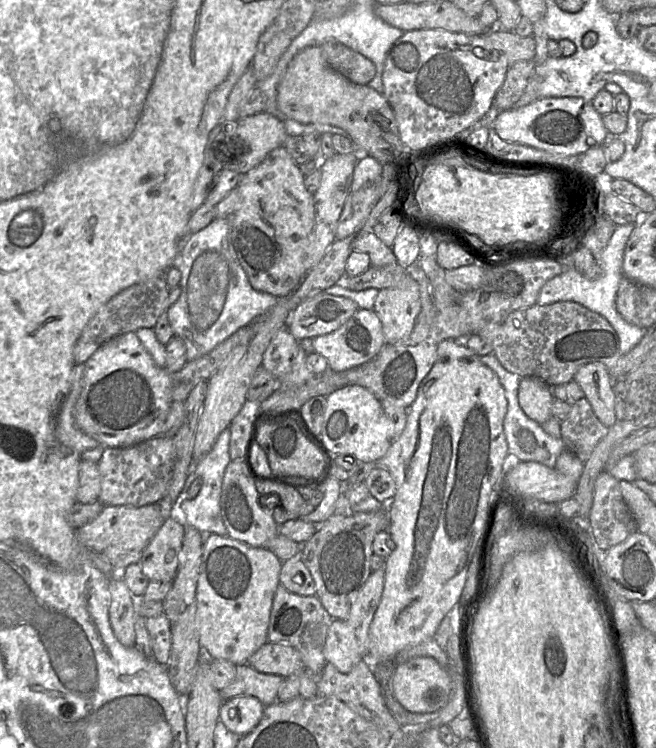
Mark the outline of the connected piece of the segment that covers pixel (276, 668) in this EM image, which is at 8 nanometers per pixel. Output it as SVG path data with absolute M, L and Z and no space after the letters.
M265 643L247 661L247 665L261 673L288 677L306 670L300 653L285 643Z

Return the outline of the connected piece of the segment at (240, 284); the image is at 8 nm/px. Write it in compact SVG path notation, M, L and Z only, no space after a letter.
M215 218L202 230L187 234L176 265L181 272L179 284L181 294L178 300L168 309L168 319L174 335L181 338L186 345L187 362L212 351L238 329L273 307L280 299L252 288L231 244L227 218Z

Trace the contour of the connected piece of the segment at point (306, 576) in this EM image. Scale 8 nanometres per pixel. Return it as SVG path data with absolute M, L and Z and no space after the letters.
M299 556L282 562L279 582L288 591L301 595L316 595L314 580Z

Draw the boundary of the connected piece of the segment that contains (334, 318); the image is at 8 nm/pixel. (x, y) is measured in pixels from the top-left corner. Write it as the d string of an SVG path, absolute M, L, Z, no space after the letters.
M318 293L302 301L290 314L286 328L298 341L329 334L358 310L349 298Z

